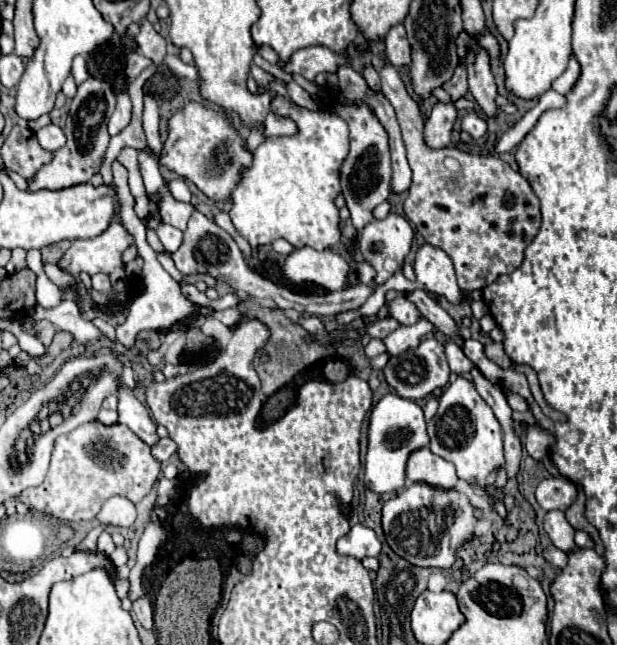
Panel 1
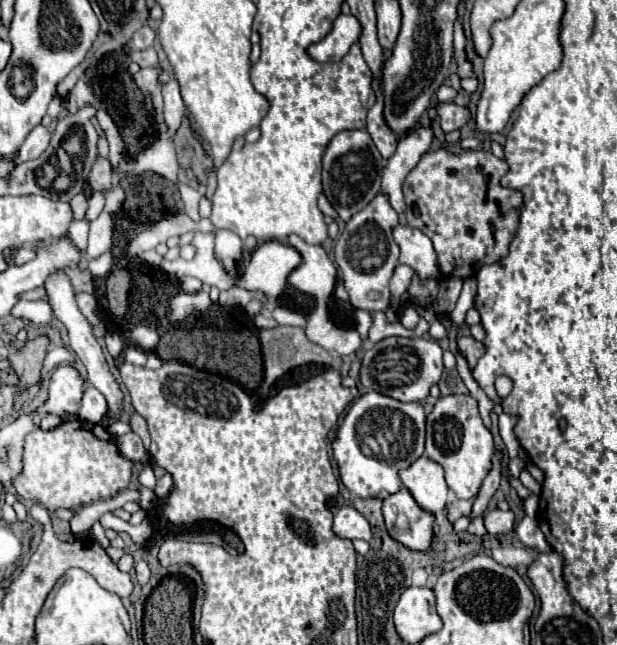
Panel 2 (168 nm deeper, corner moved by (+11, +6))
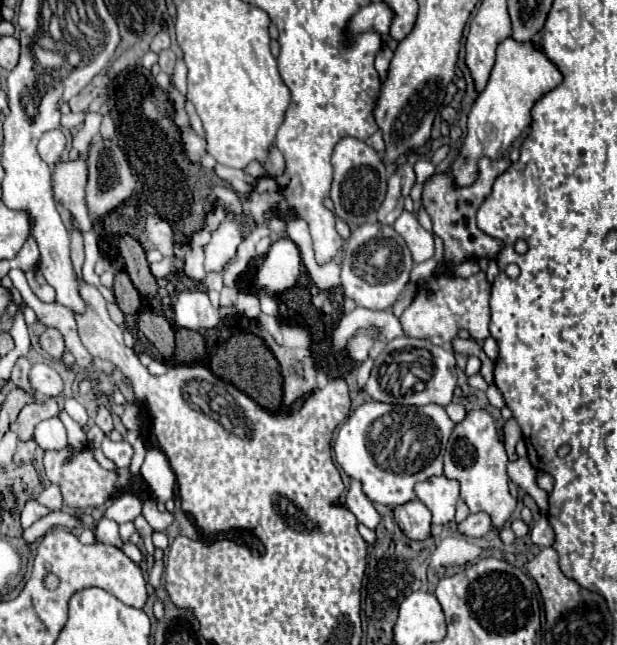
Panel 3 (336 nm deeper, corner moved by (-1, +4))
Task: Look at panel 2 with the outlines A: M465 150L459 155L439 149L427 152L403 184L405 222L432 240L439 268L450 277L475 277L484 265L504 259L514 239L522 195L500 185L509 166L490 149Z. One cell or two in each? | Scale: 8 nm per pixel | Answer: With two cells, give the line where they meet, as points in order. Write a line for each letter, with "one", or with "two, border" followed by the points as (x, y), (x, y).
A: one

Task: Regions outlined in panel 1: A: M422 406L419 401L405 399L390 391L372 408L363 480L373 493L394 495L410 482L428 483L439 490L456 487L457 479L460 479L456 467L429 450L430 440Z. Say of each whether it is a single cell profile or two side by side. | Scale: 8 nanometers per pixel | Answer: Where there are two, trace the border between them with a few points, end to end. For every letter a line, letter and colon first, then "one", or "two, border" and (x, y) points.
A: two, border (427, 446), (420, 446), (407, 458), (405, 464), (405, 479), (407, 482)

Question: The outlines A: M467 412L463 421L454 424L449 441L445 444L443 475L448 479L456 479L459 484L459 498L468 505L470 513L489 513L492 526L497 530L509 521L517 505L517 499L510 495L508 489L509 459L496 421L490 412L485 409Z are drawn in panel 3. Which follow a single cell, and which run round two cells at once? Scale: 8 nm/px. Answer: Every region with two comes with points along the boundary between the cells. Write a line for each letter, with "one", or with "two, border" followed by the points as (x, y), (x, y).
A: one

